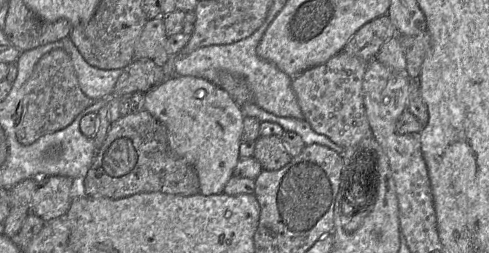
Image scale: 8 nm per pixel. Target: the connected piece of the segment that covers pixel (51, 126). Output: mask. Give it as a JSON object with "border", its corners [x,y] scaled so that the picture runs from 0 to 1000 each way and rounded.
{"border":[[[112,194],[82,233],[53,328],[51,372],[53,431],[33,518],[39,565],[49,577],[135,506],[194,403],[164,352],[145,225],[129,194]]]}

